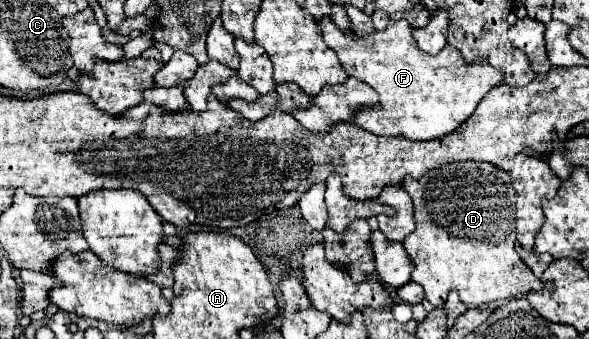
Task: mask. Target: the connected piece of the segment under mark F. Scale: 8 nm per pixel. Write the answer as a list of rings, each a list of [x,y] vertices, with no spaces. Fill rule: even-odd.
[[[322,19],[318,27],[328,47],[332,47],[338,53],[338,59],[346,73],[350,77],[368,83],[380,95],[380,107],[372,107],[372,111],[360,111],[360,115],[356,115],[354,119],[358,127],[374,135],[396,135],[410,141],[440,139],[456,131],[474,113],[476,105],[492,87],[504,83],[504,71],[492,67],[486,61],[468,63],[460,55],[460,51],[448,43],[442,47],[438,55],[428,55],[420,51],[416,39],[412,37],[412,27],[404,21],[392,21],[386,31],[374,31],[374,35],[370,37],[358,37],[358,35],[346,37],[342,31],[336,31],[336,25],[330,23],[330,19]]]

